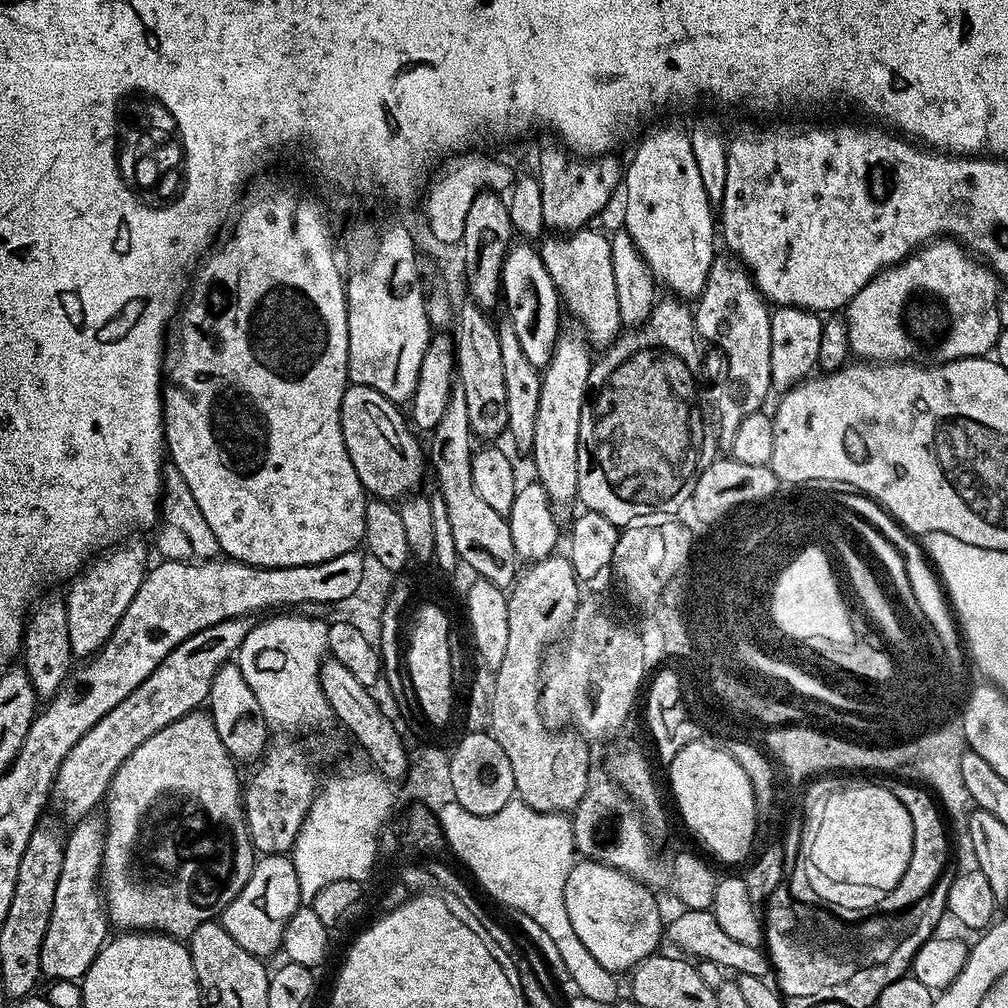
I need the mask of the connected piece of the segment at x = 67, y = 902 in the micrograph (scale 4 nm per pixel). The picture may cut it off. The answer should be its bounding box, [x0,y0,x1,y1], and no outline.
[40,815,110,981]

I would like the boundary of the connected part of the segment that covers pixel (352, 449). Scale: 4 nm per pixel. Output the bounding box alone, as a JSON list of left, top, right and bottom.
[340,383,426,502]

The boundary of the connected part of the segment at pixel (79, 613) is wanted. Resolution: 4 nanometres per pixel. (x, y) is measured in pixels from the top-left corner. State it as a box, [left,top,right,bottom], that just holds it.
[65,540,148,660]

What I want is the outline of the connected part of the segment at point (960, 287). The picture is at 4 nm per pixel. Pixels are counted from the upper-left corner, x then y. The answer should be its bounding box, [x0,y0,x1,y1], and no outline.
[846,238,1002,366]

